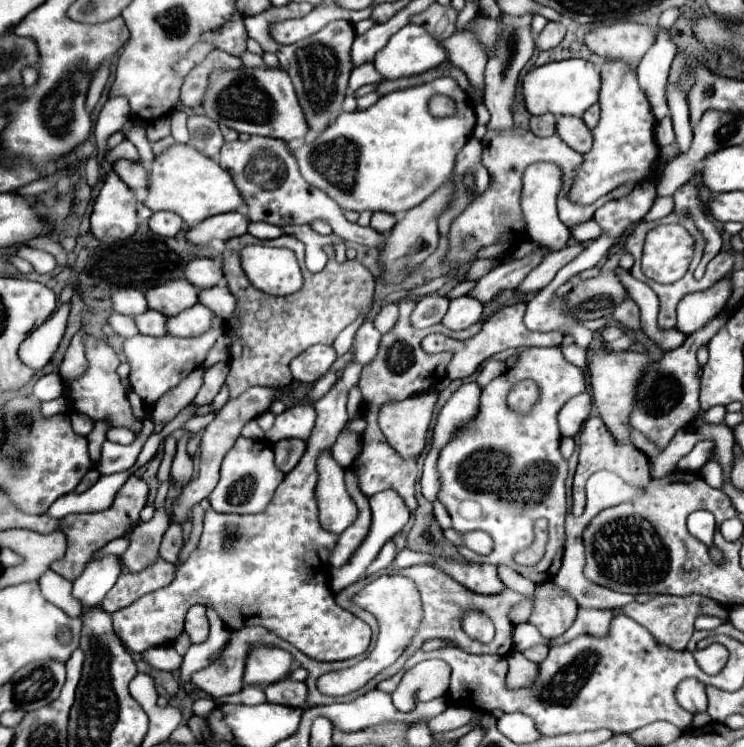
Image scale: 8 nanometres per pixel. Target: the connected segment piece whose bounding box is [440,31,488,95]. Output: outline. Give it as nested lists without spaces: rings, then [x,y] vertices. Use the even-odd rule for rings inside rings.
[[[456,31],[452,37],[440,43],[444,43],[450,55],[450,63],[460,67],[466,73],[470,87],[482,95],[484,93],[484,67],[488,59],[482,47],[478,45],[478,39],[474,39],[474,35],[470,35],[468,31],[462,31],[462,33]]]

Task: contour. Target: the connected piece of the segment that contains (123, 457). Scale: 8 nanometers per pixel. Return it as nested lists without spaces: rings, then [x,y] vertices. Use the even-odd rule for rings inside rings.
[[[144,409],[144,421],[142,423],[144,423],[142,433],[130,445],[116,445],[116,443],[104,441],[102,451],[100,451],[100,463],[96,466],[102,475],[110,475],[134,467],[134,463],[136,463],[136,459],[138,459],[138,455],[142,451],[144,441],[148,439],[148,435],[154,429],[152,411],[150,409]]]

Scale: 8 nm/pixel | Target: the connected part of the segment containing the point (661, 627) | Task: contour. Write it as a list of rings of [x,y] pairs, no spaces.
[[[656,595],[654,599],[650,599],[648,603],[628,603],[626,607],[622,607],[622,613],[632,617],[636,623],[640,623],[642,627],[646,627],[654,639],[670,649],[682,651],[686,649],[686,643],[692,635],[692,627],[694,627],[694,619],[700,613],[714,613],[718,617],[728,617],[728,609],[724,605],[720,605],[718,601],[710,599],[710,597],[702,597],[702,595],[688,595],[688,597],[674,597],[674,595]]]

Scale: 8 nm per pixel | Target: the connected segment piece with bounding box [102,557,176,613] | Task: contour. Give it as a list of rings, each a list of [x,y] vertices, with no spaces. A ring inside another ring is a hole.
[[[158,557],[152,565],[148,565],[146,569],[132,573],[120,559],[122,565],[122,575],[118,577],[116,585],[108,591],[106,599],[102,601],[102,609],[108,613],[114,613],[130,603],[134,603],[136,599],[140,599],[146,593],[152,593],[156,589],[162,589],[166,585],[172,583],[174,579],[174,571],[176,567],[168,561],[164,561],[162,557]]]

